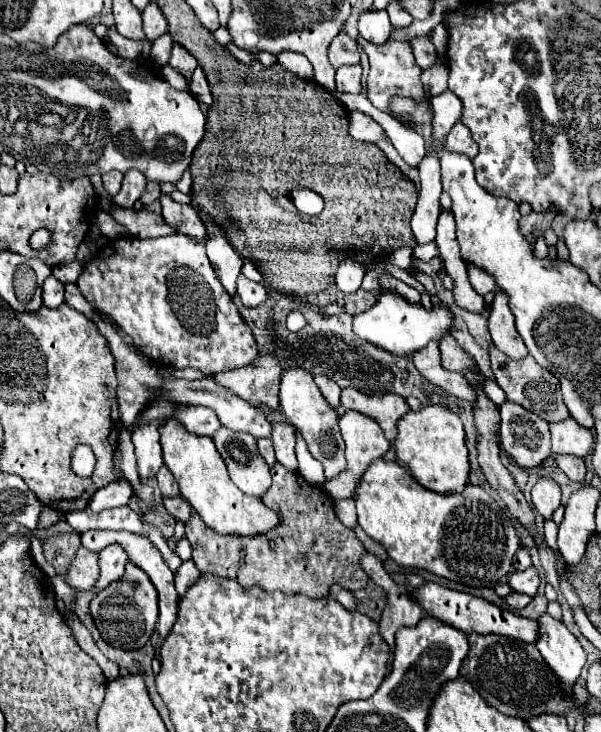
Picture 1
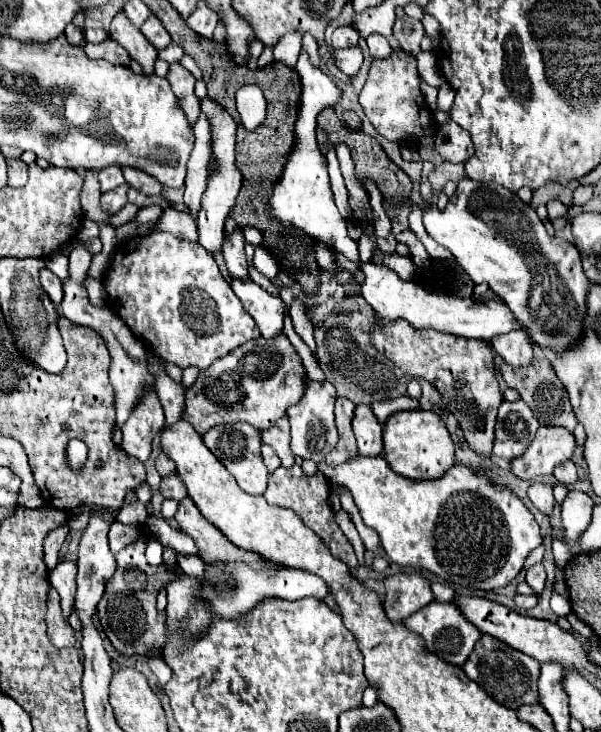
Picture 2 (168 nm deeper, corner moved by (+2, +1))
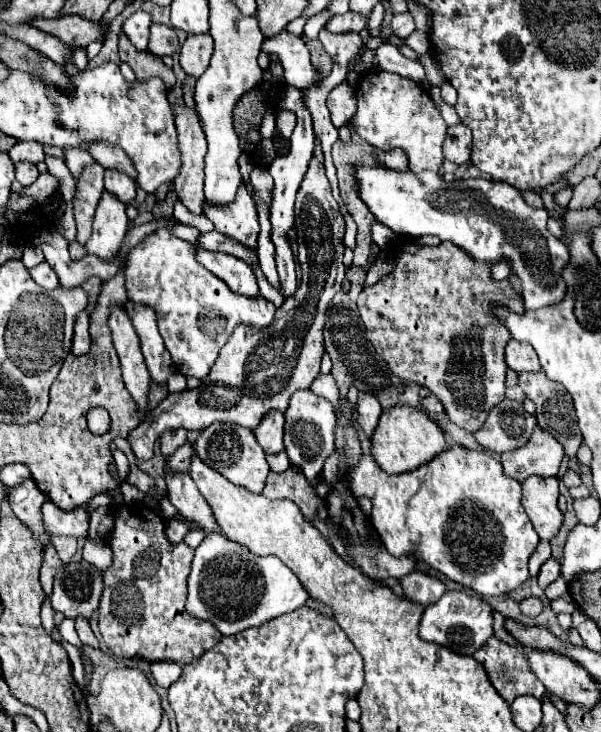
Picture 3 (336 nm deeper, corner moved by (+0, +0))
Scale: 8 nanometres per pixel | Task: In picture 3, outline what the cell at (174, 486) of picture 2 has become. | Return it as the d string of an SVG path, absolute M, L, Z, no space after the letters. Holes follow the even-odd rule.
M185 442L167 462L167 472L171 474L187 474L189 472L189 462L193 456L193 446Z

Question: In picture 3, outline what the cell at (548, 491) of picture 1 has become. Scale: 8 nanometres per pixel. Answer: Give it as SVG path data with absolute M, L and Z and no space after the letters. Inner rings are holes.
M529 476L523 482L525 512L543 540L551 540L563 522L563 514L557 508L557 498L557 478Z

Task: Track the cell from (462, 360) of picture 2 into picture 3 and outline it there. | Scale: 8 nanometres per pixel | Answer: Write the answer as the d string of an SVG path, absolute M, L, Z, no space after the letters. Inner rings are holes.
M397 238L391 252L397 256L395 270L377 284L365 288L357 300L367 338L395 376L429 388L443 404L453 424L467 432L477 432L485 424L489 412L505 398L507 364L503 350L511 336L491 318L491 306L503 302L509 310L525 312L523 300L511 290L507 280L491 280L491 266L475 266L475 262L471 262L463 250L455 250L455 246L439 244L429 248L415 246L413 238Z

